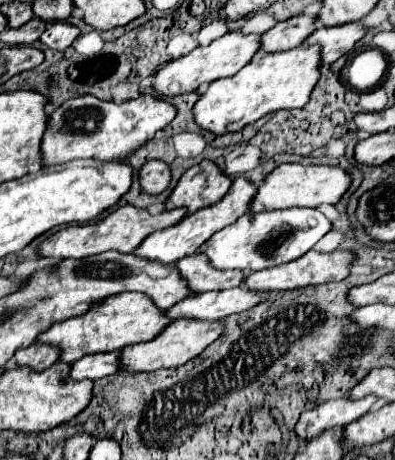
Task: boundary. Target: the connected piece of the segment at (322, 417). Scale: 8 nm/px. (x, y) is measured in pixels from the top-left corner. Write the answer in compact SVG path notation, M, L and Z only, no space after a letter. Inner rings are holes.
M369 395L365 399L331 399L315 409L301 415L295 431L301 441L309 441L317 437L319 433L327 429L343 429L345 425L357 421L365 413L369 413L371 405L377 401L377 397Z

